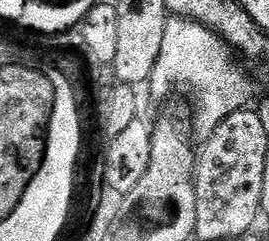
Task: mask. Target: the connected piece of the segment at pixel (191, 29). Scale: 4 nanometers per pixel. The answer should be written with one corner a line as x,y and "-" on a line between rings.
168,18
165,25
165,41
161,41
161,57
157,57
149,87
159,95
167,95
170,91
188,91
195,102
195,131
200,137
209,136
233,112
244,110
248,106
247,79
243,76
242,69
235,64
234,58
236,59
236,56
228,43
214,35
209,28
193,22
192,19

